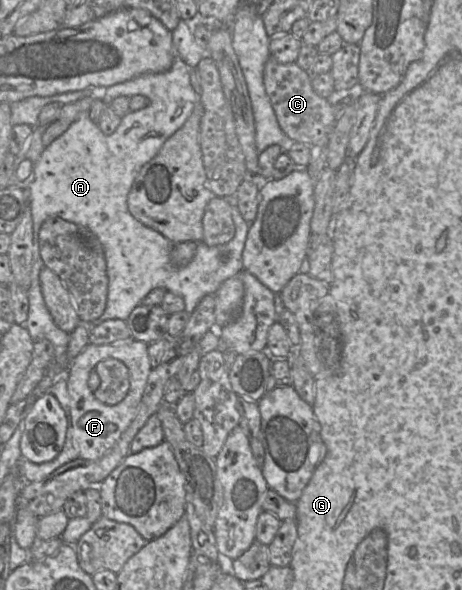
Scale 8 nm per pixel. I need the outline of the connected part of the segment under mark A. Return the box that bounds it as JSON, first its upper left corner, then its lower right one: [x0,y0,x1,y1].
[28,19,250,332]

